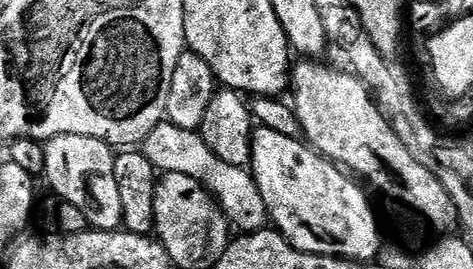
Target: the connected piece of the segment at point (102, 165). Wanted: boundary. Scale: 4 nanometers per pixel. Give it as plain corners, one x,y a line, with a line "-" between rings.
63,135
44,143
43,178
48,178
52,191
65,199
68,207
78,209
93,231
114,231
123,224
122,197
118,197
118,181
114,177
114,149
94,137

